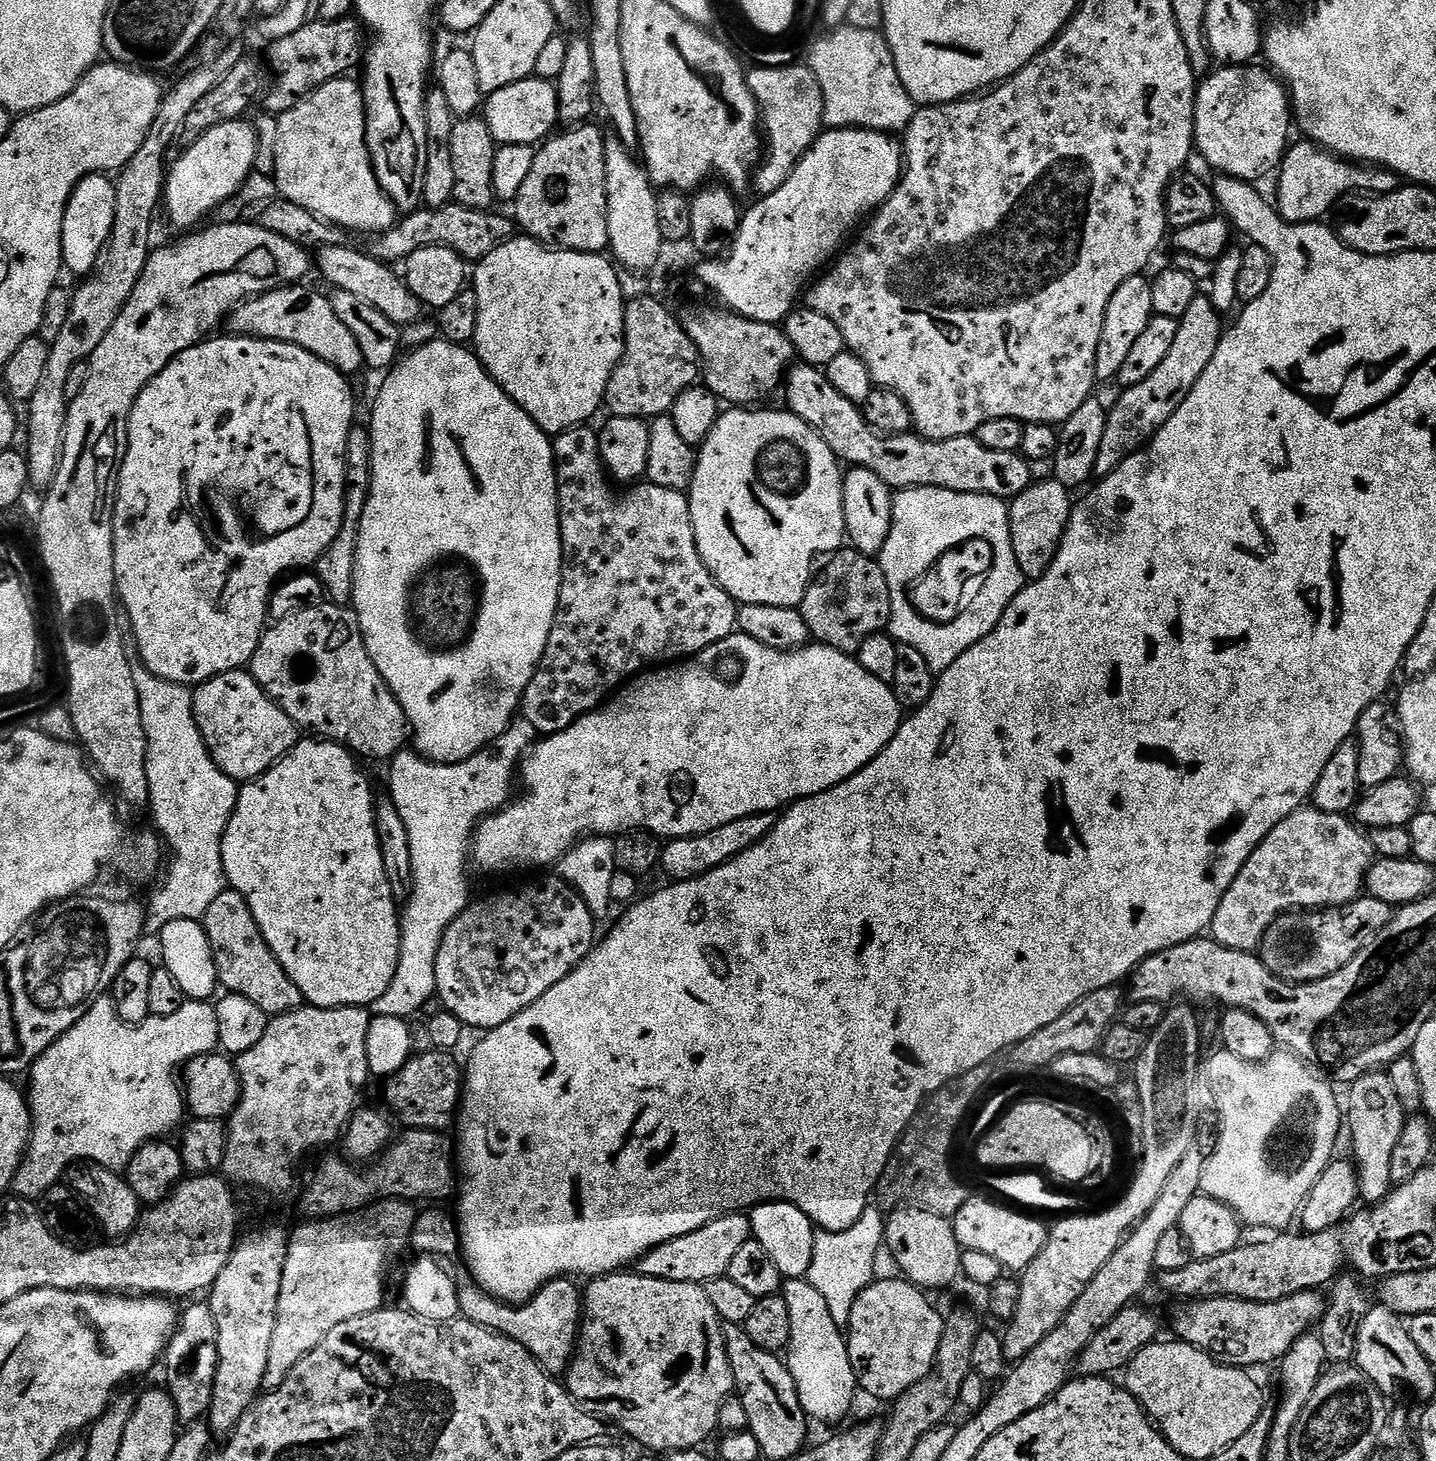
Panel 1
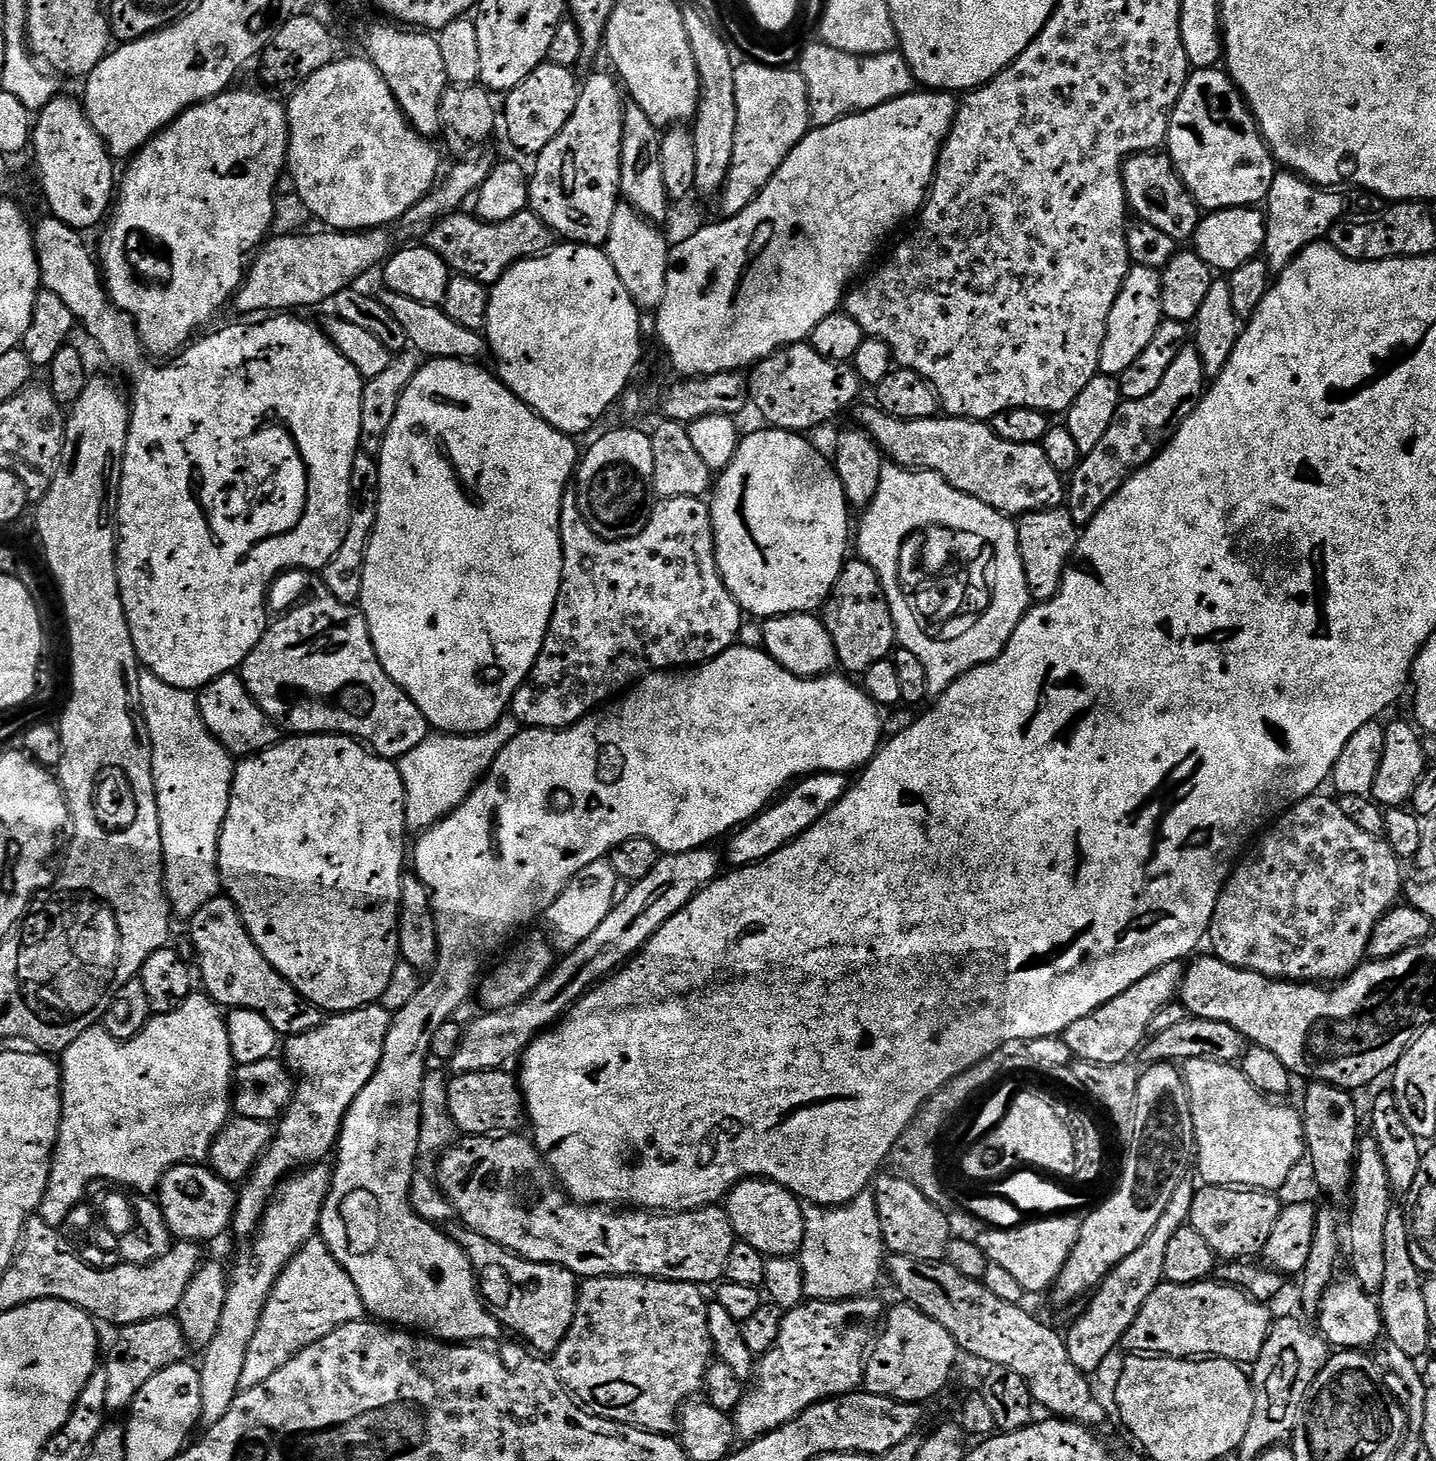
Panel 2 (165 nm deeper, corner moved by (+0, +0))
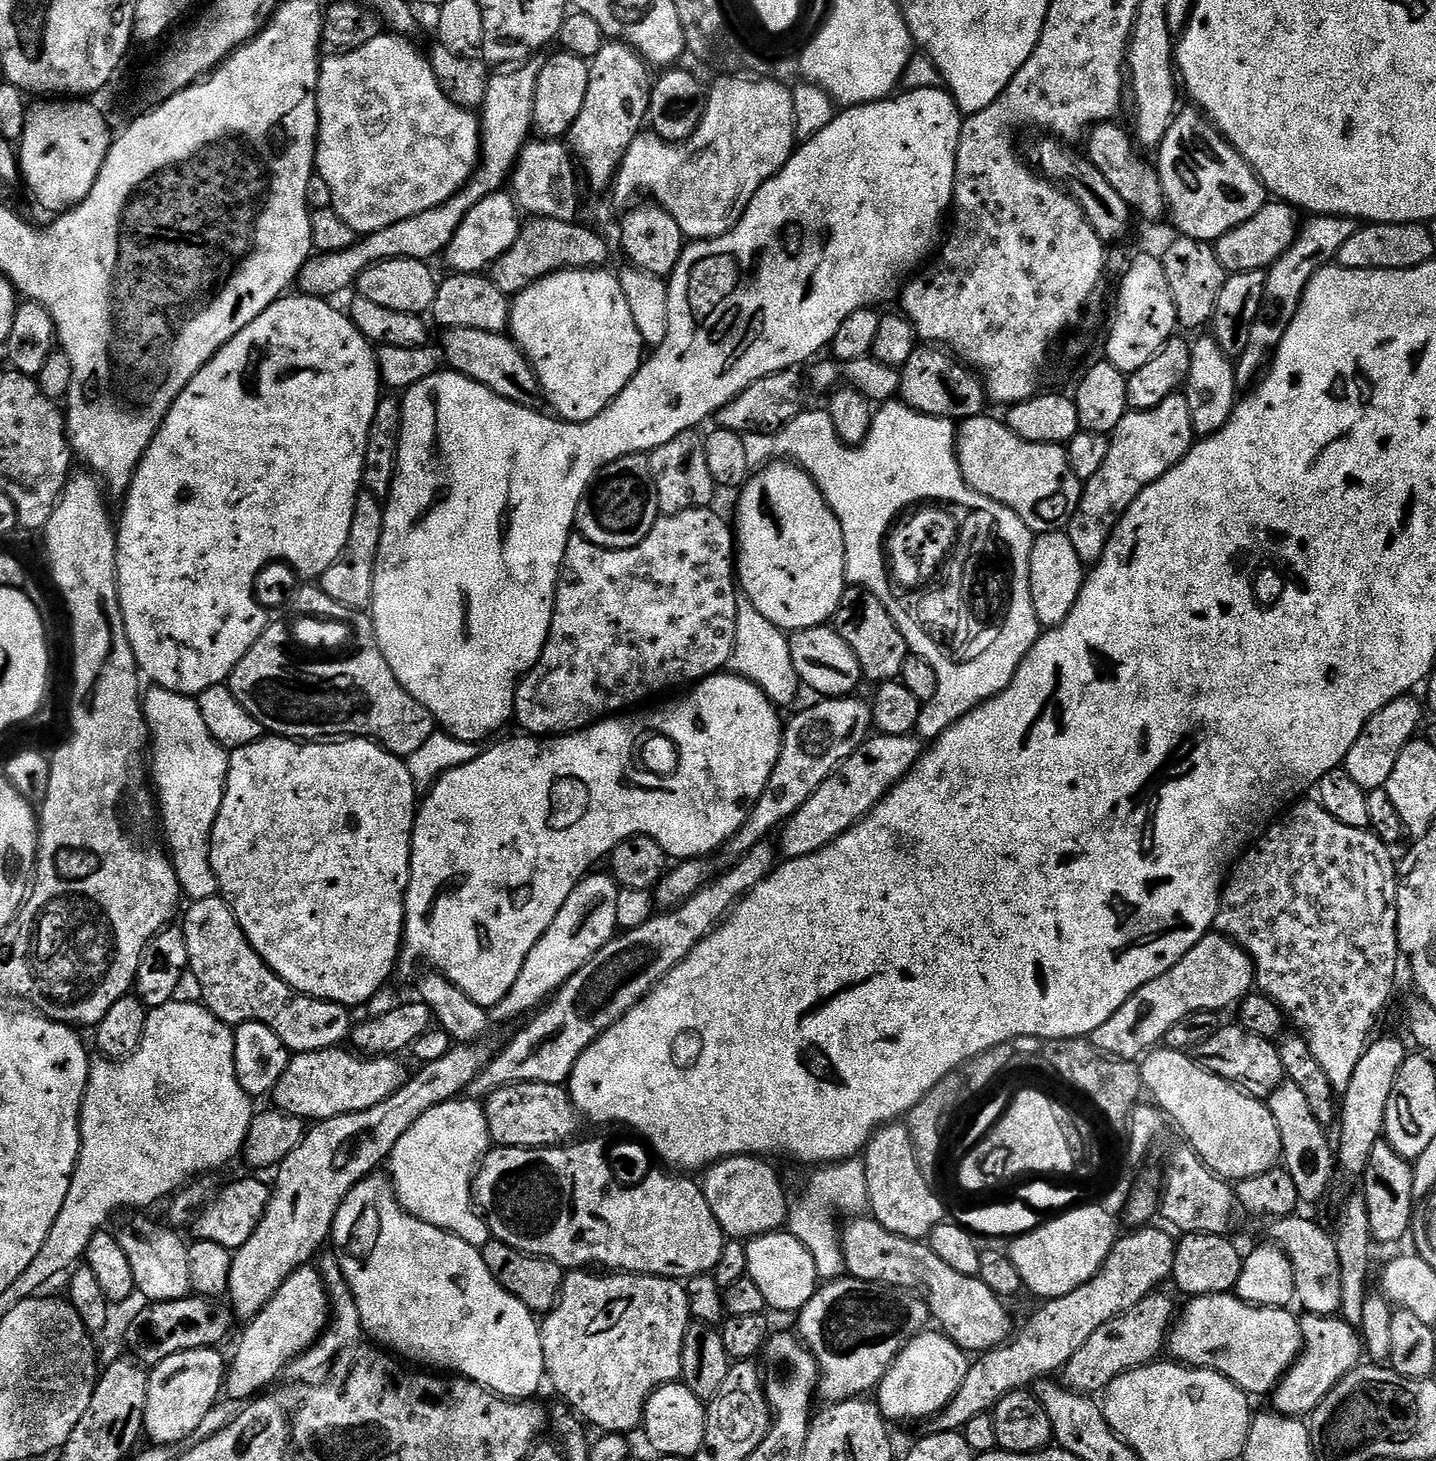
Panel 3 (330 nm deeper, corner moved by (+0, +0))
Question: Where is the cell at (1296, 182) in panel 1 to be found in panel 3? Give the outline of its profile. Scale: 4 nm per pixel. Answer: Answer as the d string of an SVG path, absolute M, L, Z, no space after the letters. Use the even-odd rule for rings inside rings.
M1312 216L1305 219L1302 227L1296 233L1296 240L1267 269L1268 281L1264 287L1264 302L1262 315L1257 323L1252 326L1248 349L1235 361L1236 383L1244 386L1253 383L1252 375L1269 363L1270 353L1282 342L1290 322L1300 305L1300 299L1304 293L1304 287L1314 278L1318 269L1331 265L1336 258L1336 251L1357 230L1357 221L1347 216ZM1261 367L1261 368L1260 368ZM1260 368L1260 369L1259 369ZM1252 380L1252 381L1251 381Z

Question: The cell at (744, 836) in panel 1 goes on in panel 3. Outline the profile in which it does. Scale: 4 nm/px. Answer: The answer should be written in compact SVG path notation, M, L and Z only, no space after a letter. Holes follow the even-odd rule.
M869 735L863 746L843 760L830 778L826 778L826 782L822 782L822 786L818 786L818 790L814 790L814 794L810 794L810 798L806 798L800 809L782 825L778 832L779 855L784 860L806 858L834 842L834 838L855 826L892 789L921 755L922 744L915 735Z

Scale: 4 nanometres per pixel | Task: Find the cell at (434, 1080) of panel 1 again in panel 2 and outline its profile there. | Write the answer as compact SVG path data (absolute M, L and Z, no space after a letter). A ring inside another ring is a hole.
M504 1068L455 1073L448 1080L446 1106L457 1133L464 1136L516 1134L521 1131L520 1123L525 1123L526 1120L524 1094L520 1090L520 1081Z

